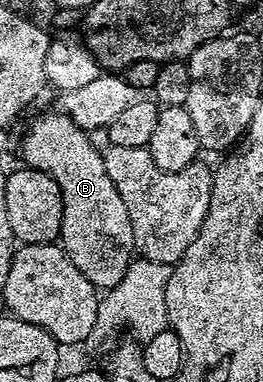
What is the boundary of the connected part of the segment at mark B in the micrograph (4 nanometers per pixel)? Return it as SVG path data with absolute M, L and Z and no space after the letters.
M66 111L45 112L42 116L35 117L33 125L26 130L25 141L21 144L21 156L28 167L46 172L59 186L65 207L59 237L61 247L65 249L71 262L75 262L77 269L93 283L94 288L108 290L120 282L123 274L127 274L129 261L135 256L135 245L127 206L123 206L123 198L119 196L119 190L115 190L115 182L111 182L102 149L93 145L92 138L94 137L80 128Z

